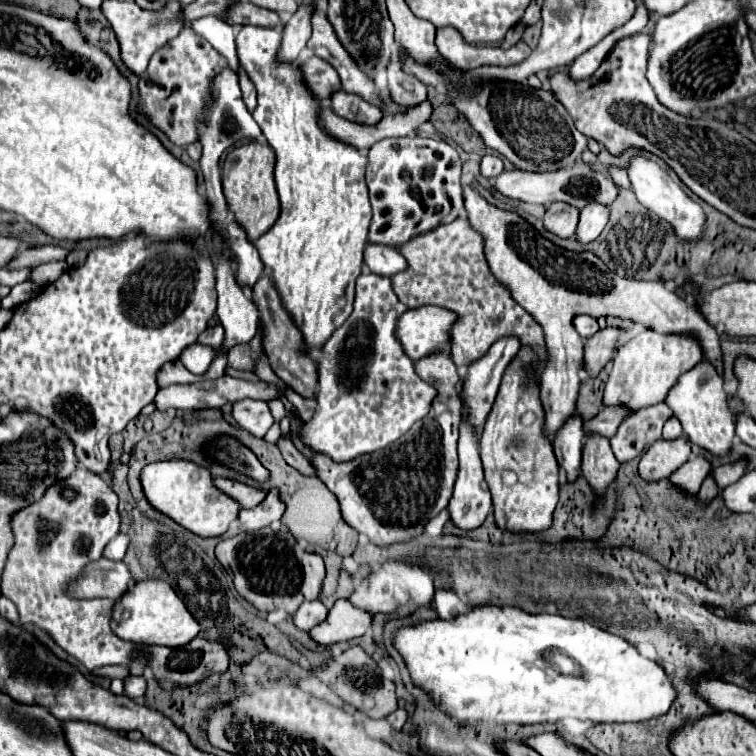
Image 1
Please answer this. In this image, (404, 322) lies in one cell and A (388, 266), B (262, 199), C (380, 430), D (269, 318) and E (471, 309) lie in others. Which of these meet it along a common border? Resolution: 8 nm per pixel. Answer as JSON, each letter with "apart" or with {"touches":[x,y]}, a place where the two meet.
{"A":"apart","B":"apart","C":{"touches":[397,341]},"D":"apart","E":{"touches":[444,309]}}

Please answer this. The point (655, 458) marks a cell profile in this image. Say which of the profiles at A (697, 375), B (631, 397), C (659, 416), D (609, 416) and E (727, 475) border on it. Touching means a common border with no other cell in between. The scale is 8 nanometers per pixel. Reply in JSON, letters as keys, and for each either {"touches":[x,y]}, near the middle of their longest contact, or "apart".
{"A":{"touches":[687,440]},"B":"apart","C":{"touches":[647,448]},"D":"apart","E":"apart"}

